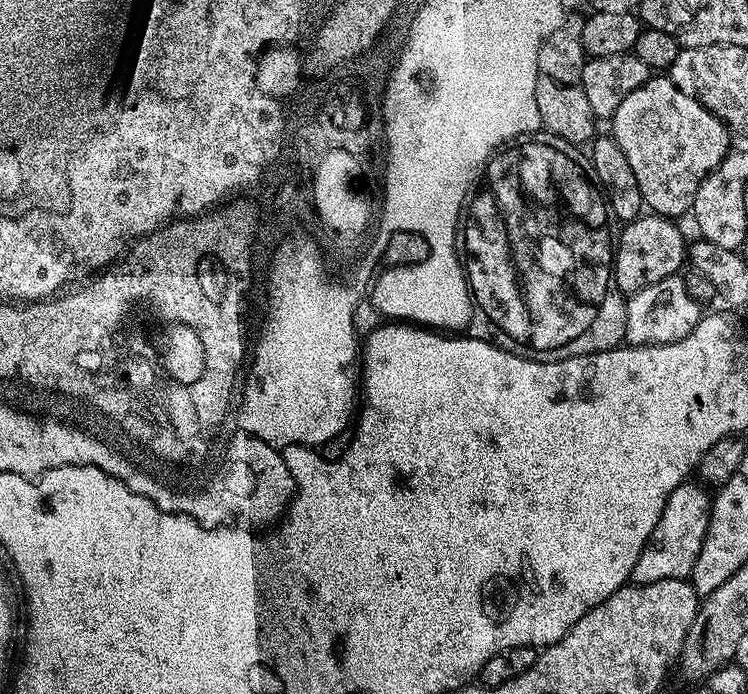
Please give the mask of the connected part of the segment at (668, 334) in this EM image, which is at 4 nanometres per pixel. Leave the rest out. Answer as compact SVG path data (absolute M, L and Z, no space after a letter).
M679 275L662 278L662 282L654 282L654 286L646 286L642 290L631 293L627 297L625 341L631 347L641 348L647 344L669 344L678 342L698 326L702 315L702 306L686 290L683 279Z

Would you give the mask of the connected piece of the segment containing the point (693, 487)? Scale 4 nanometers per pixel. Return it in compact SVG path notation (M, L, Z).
M692 483L680 484L670 494L670 498L666 498L662 518L658 518L658 526L654 526L650 538L644 543L642 554L638 554L638 562L634 562L631 583L649 584L663 580L688 580L691 577L694 562L698 562L702 542L708 533L708 519L712 509L709 489L699 483Z

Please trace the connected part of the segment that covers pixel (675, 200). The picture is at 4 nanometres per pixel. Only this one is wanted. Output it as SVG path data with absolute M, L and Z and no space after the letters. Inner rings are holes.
M664 74L653 75L642 86L638 86L638 90L634 90L634 94L628 95L628 97L623 100L622 106L618 106L616 113L610 117L610 124L612 124L610 135L618 142L622 154L626 154L626 162L630 162L630 170L634 170L634 178L638 178L638 190L642 190L642 198L644 199L645 205L657 216L666 216L669 218L680 218L676 216L687 217L692 210L694 194L698 194L698 186L702 186L702 182L720 164L720 161L724 159L730 147L730 137L724 123L714 114L710 114L710 110L706 110L694 98L682 94L682 90L678 90L678 86L674 86L674 82Z

